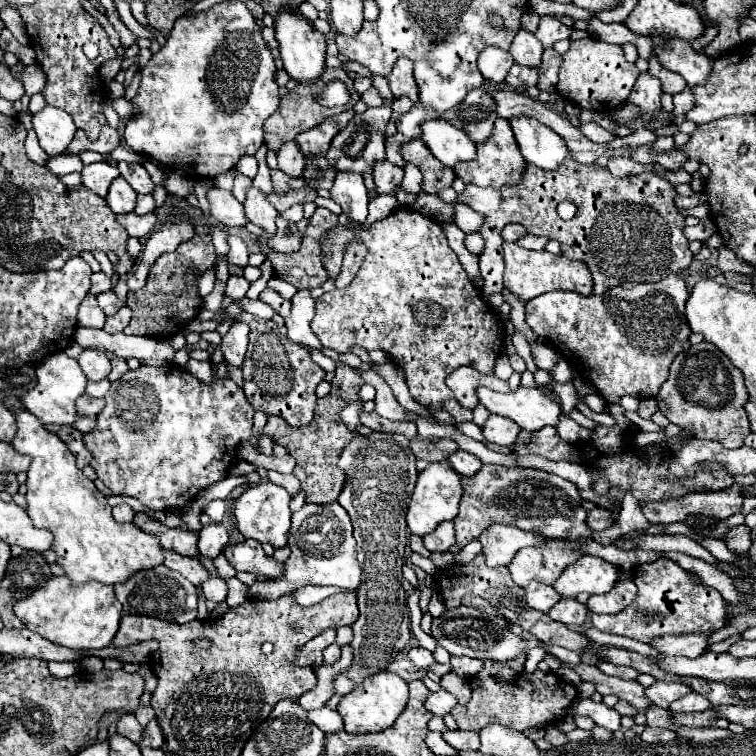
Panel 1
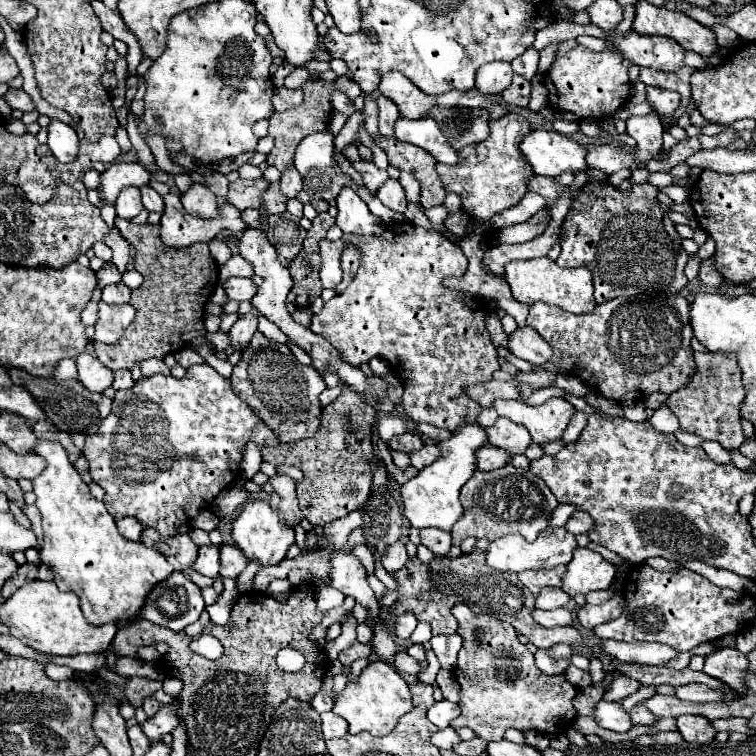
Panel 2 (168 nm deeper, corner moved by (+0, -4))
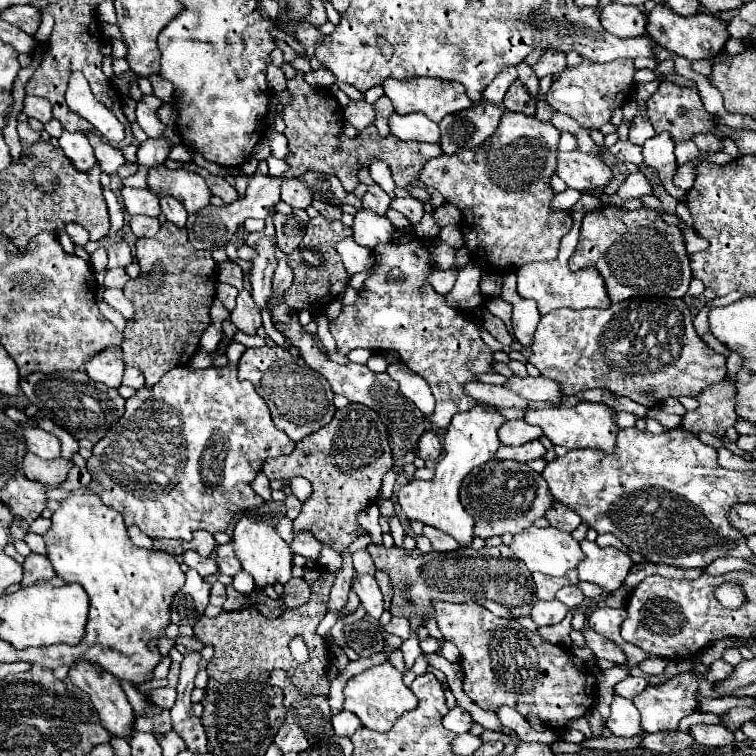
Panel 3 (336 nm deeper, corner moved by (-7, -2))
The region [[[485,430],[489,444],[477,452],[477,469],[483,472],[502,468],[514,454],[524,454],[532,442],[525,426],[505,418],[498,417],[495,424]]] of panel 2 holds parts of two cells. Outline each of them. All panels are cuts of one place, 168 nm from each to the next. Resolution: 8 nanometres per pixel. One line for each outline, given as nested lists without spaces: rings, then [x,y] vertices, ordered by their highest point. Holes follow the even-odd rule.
[[[498,417],[495,424],[485,428],[491,446],[507,450],[508,453],[524,454],[532,442],[530,432],[525,426],[514,424],[505,418]]]
[[[487,444],[477,452],[477,469],[488,472],[489,470],[502,468],[502,466],[510,462],[512,456],[507,450],[501,450],[500,448]]]

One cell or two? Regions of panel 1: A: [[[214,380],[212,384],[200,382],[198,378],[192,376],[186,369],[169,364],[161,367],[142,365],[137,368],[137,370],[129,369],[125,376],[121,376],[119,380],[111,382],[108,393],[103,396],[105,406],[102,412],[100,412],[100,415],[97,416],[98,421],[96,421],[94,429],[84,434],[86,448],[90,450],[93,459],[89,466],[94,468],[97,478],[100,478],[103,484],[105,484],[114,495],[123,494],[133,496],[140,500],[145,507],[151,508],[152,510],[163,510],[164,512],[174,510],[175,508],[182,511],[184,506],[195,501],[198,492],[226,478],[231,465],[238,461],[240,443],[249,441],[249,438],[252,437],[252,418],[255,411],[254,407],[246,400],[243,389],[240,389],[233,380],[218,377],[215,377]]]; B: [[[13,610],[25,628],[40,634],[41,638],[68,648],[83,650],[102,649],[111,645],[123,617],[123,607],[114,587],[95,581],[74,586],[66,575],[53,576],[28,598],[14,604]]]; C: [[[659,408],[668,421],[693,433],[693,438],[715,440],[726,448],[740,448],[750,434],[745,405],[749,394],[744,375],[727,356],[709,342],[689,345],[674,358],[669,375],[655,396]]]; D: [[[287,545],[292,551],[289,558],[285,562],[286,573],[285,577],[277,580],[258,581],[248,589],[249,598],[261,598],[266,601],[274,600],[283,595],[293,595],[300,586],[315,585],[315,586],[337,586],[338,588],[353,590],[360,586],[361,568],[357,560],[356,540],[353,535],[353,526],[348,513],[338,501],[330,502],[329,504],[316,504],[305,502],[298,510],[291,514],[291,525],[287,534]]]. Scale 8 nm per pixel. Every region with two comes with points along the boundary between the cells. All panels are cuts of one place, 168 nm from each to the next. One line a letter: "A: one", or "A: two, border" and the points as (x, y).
A: one
B: one
C: one
D: one

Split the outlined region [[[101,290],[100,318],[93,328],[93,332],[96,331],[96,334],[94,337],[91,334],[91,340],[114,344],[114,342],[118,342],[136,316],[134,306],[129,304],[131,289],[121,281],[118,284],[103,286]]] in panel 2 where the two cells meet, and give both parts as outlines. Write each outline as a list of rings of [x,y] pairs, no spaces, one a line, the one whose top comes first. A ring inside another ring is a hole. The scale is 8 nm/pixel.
[[[118,282],[118,284],[106,285],[101,288],[102,300],[106,304],[127,304],[130,303],[131,289],[124,284],[124,282]]]
[[[99,303],[99,319],[93,328],[91,340],[93,342],[103,342],[104,344],[114,344],[118,342],[127,326],[132,323],[136,316],[134,306],[127,304],[106,304]]]

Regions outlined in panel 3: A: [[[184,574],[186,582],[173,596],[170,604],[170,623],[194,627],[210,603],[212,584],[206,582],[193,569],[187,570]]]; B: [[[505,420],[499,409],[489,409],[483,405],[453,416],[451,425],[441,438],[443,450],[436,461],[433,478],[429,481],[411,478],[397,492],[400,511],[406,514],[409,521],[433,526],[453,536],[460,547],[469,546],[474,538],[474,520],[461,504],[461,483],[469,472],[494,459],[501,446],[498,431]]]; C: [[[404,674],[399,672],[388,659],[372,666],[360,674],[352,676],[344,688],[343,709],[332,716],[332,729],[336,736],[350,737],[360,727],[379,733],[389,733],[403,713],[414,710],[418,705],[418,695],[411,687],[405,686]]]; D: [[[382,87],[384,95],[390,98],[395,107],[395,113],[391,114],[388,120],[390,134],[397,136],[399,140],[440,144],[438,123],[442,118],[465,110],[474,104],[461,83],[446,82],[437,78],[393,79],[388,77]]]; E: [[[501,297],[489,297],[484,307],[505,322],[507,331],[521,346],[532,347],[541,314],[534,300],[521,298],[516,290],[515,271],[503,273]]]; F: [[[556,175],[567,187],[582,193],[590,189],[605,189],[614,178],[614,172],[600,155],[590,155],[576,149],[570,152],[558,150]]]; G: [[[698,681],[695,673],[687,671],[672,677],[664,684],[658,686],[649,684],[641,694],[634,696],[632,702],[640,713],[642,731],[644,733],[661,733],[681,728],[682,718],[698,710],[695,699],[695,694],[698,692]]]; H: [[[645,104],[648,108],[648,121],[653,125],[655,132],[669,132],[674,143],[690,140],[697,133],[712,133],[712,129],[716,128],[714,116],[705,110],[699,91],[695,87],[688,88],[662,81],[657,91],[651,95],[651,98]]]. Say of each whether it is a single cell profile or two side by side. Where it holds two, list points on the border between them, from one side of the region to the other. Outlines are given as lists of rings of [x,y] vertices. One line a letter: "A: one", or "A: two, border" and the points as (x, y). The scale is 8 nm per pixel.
A: one
B: one
C: two, border (343, 709), (350, 711), (360, 721), (362, 726)
D: two, border (395, 113), (422, 112), (437, 123)
E: two, border (500, 297), (512, 306), (510, 321), (514, 337)
F: one
G: one
H: one

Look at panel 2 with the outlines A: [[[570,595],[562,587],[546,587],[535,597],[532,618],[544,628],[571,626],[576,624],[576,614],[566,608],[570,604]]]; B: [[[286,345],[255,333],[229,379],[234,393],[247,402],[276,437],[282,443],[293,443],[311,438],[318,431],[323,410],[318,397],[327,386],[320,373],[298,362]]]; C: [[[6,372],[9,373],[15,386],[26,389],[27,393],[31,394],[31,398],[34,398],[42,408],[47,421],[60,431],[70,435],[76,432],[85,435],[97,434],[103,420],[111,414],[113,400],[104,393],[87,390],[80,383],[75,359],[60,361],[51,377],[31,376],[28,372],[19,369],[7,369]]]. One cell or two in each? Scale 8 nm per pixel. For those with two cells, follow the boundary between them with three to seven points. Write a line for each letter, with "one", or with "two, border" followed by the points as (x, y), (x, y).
A: two, border (535, 607), (541, 609), (565, 607)
B: one
C: two, border (51, 376), (63, 380), (78, 379)

